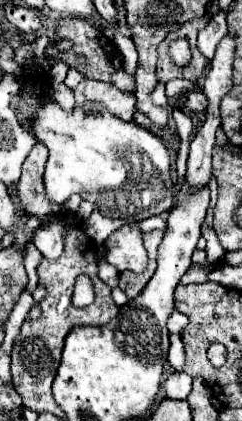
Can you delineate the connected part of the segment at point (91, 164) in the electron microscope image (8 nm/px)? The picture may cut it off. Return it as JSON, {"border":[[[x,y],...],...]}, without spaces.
{"border":[[[48,89],[40,113],[32,119],[32,131],[50,151],[44,171],[46,199],[64,205],[72,193],[80,193],[82,199],[94,203],[92,215],[84,221],[84,231],[96,245],[102,245],[122,225],[168,213],[174,207],[170,151],[160,137],[134,121],[120,121],[96,103],[66,113],[52,101]]]}

